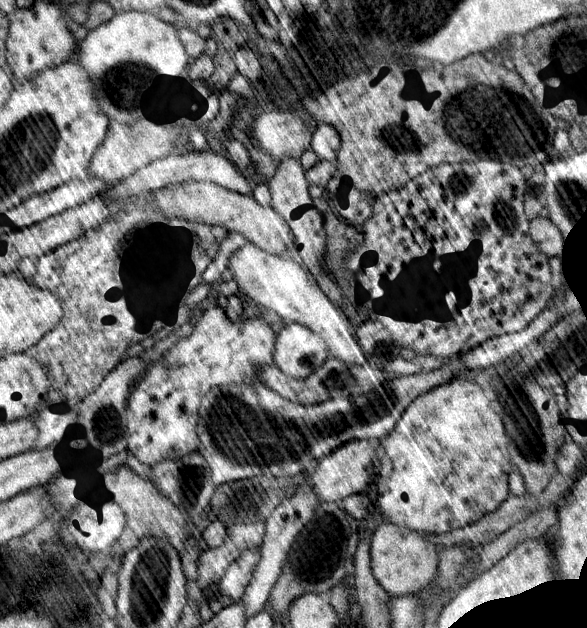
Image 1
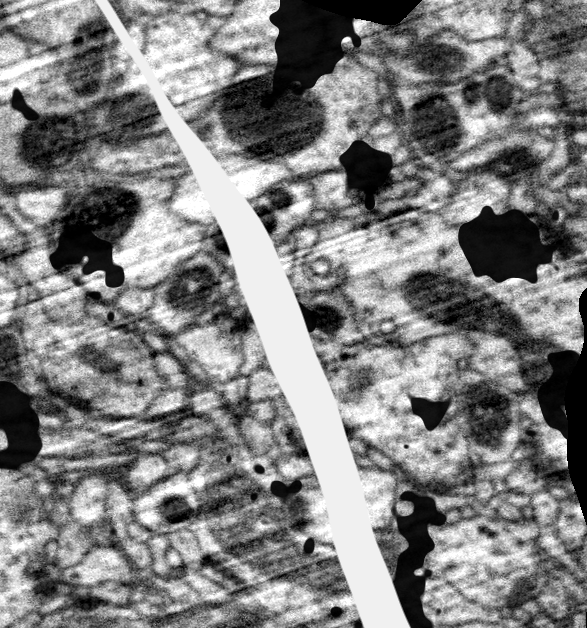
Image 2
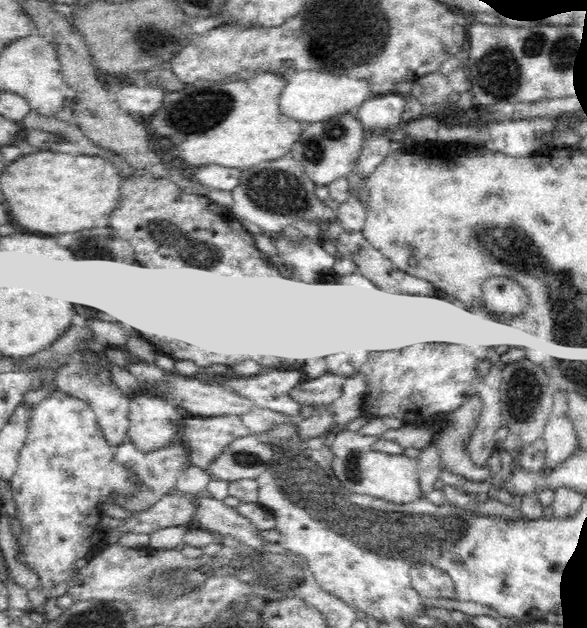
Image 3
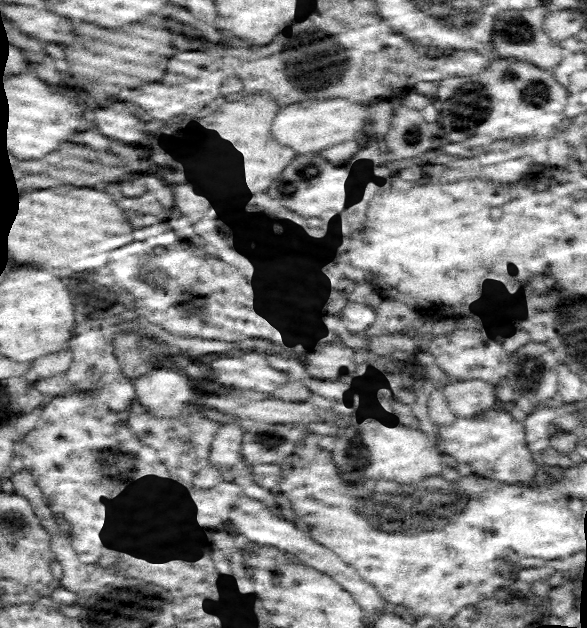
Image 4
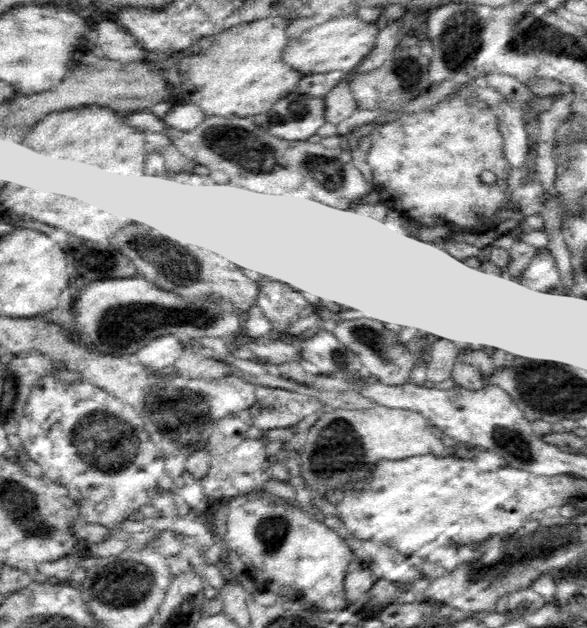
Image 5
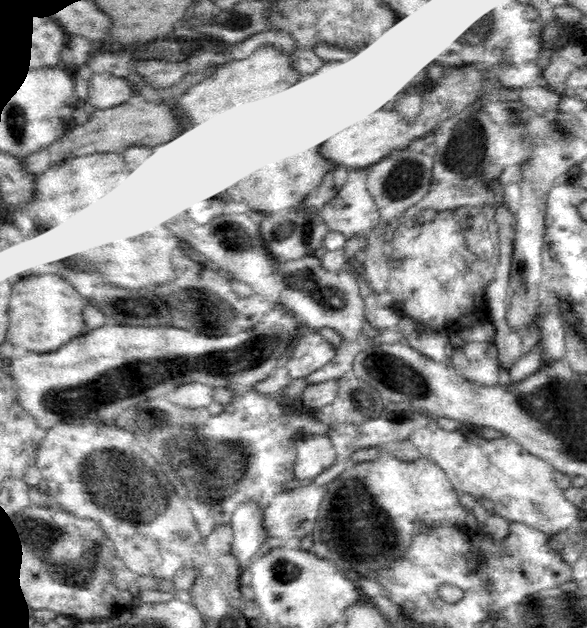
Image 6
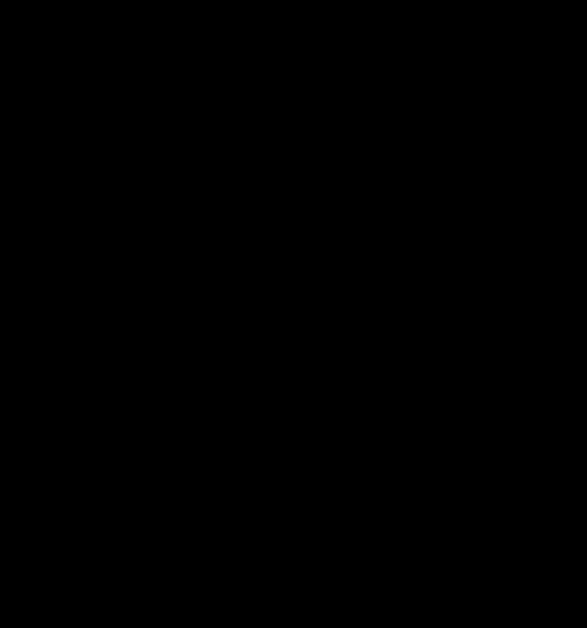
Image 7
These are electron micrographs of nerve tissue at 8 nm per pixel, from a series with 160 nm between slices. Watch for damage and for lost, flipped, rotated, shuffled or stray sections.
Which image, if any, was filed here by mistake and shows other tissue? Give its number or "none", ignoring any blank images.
1

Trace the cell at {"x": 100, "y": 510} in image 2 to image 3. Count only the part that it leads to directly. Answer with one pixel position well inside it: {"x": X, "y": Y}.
{"x": 153, "y": 423}

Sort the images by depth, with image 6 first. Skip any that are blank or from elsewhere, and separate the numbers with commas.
6, 5, 4, 3, 2

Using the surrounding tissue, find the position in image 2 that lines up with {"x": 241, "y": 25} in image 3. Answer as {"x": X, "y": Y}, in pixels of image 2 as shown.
{"x": 151, "y": 117}

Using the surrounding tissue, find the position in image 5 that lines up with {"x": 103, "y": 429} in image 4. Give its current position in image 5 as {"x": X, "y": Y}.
{"x": 93, "y": 403}

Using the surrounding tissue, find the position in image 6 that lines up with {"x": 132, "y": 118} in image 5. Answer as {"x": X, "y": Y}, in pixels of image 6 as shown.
{"x": 121, "y": 167}

